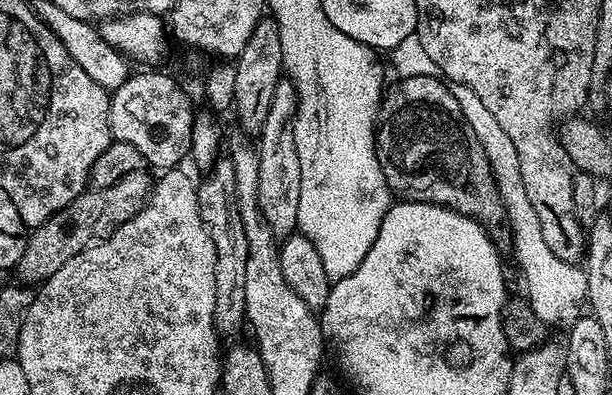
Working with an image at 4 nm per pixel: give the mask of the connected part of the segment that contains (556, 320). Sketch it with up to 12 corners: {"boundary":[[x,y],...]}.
{"boundary":[[449,84],[512,230],[523,298],[549,328],[581,318],[587,273],[546,245],[518,149],[472,89]]}

